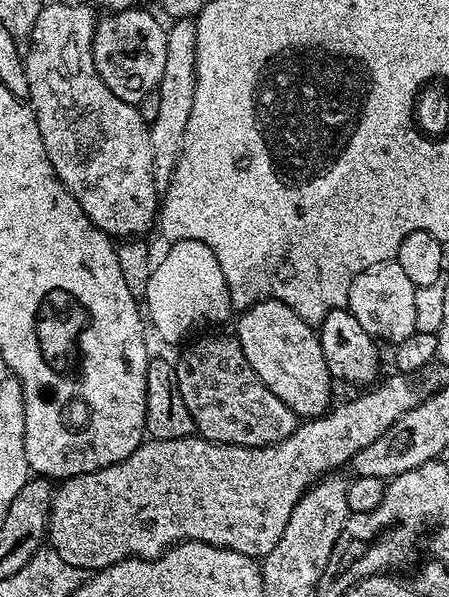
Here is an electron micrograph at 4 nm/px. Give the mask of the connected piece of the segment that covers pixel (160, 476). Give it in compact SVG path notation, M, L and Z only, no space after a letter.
M392 373L384 384L373 386L366 395L360 395L350 403L337 402L324 414L301 422L290 437L265 447L212 443L199 437L149 438L122 462L70 477L53 490L52 506L48 509L47 542L66 565L74 565L85 573L101 571L123 559L157 559L169 547L190 539L263 560L282 538L286 521L290 521L290 513L294 513L294 505L298 505L300 498L314 484L339 472L336 470L343 463L344 466L351 464L354 453L378 441L398 417L419 405L425 391L416 381L413 376Z

